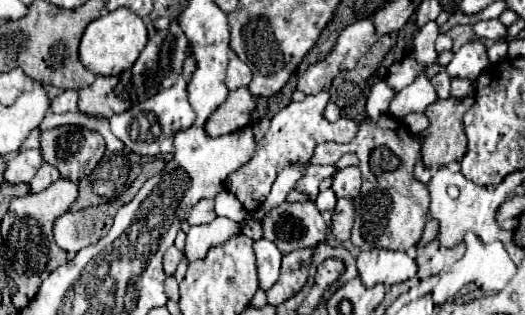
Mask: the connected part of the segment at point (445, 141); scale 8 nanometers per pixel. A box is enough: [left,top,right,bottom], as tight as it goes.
[415,96,473,168]

